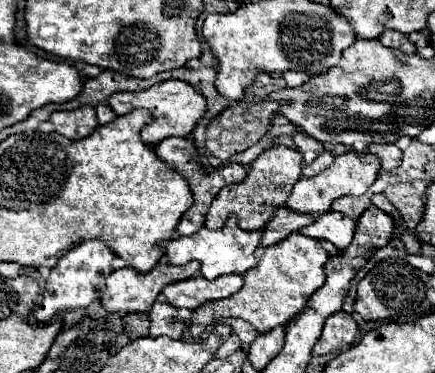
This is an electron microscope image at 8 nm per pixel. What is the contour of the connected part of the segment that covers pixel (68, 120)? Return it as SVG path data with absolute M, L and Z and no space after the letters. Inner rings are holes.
M82 105L74 111L54 111L50 121L56 127L56 133L64 135L66 139L82 139L90 135L98 125L96 111L88 105Z

